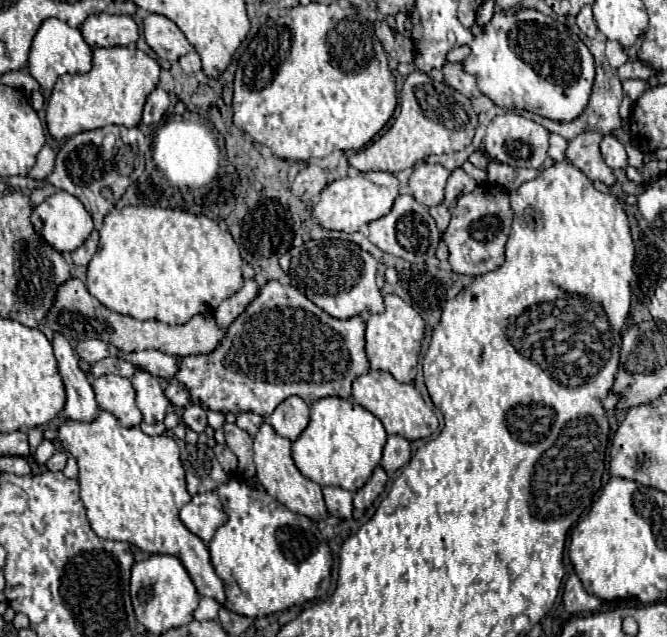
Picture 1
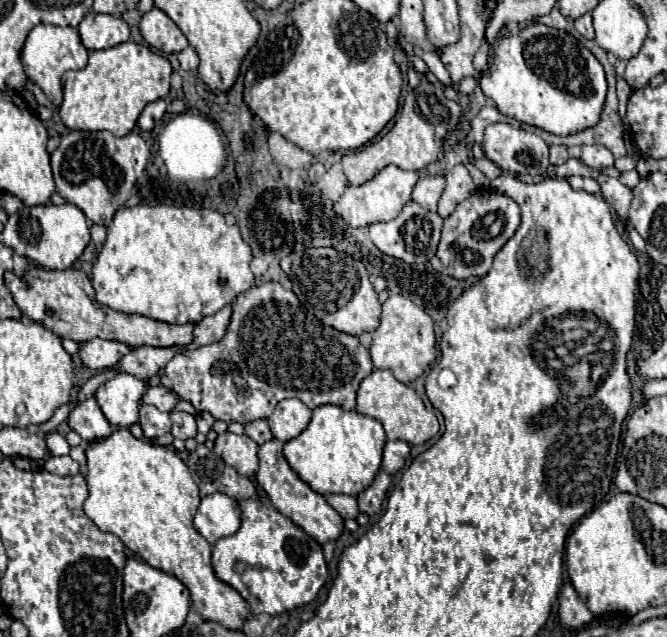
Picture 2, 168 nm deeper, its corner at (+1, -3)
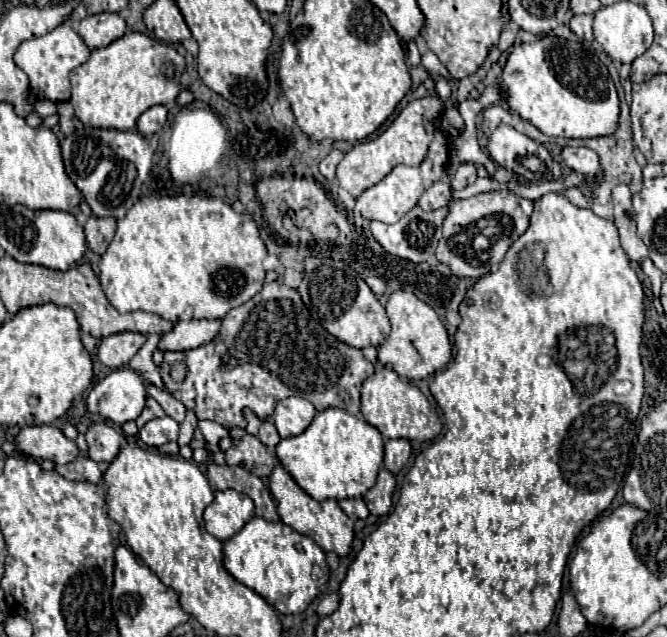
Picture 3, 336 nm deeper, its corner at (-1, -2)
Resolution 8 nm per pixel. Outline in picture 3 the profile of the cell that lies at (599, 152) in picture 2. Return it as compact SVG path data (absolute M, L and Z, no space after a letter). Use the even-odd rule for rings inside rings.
M566 146L562 150L562 162L580 172L580 174L586 174L586 176L596 176L602 172L602 166L600 166L600 160L598 160L598 154L590 148L572 148L572 146Z

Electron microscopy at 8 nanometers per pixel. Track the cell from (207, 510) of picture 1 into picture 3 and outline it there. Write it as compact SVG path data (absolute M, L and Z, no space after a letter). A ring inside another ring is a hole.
M236 490L216 492L212 504L204 510L206 530L222 542L234 536L252 516L252 500L246 494L238 494Z

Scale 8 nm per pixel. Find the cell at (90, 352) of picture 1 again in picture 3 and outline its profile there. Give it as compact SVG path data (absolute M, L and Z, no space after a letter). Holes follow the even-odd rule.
M120 332L106 336L98 342L98 360L108 368L122 368L128 364L128 360L140 350L140 346L146 342L144 334L138 332Z

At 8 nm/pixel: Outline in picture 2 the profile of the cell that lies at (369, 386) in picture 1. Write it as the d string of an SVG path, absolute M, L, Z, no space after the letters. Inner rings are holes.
M374 369L362 383L356 395L356 411L360 415L368 415L382 423L388 439L400 439L410 445L426 443L438 433L438 419L432 411L424 407L424 401L416 395L414 389L400 383L392 371L388 369Z

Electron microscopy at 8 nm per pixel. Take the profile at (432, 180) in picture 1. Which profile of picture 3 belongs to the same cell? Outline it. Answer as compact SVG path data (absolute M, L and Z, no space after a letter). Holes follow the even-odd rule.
M438 180L434 182L422 196L420 196L420 202L418 206L422 210L438 210L442 206L448 204L452 196L452 188L450 188L450 182L448 180Z

